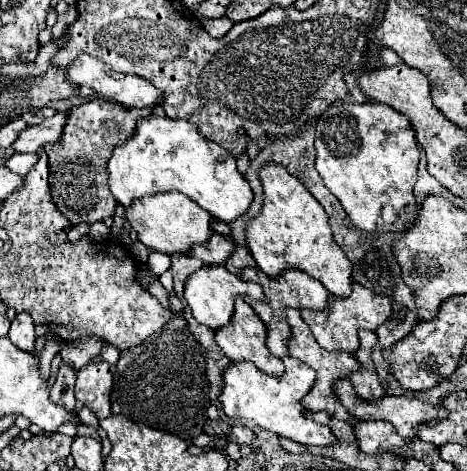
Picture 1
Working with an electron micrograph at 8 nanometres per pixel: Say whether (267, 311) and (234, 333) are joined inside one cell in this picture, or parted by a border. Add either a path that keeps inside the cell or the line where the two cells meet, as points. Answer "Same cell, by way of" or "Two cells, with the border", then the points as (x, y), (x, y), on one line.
Two cells, with the border (245, 298), (246, 303), (251, 304), (256, 315), (266, 324), (266, 347), (268, 347), (272, 355), (282, 360)

